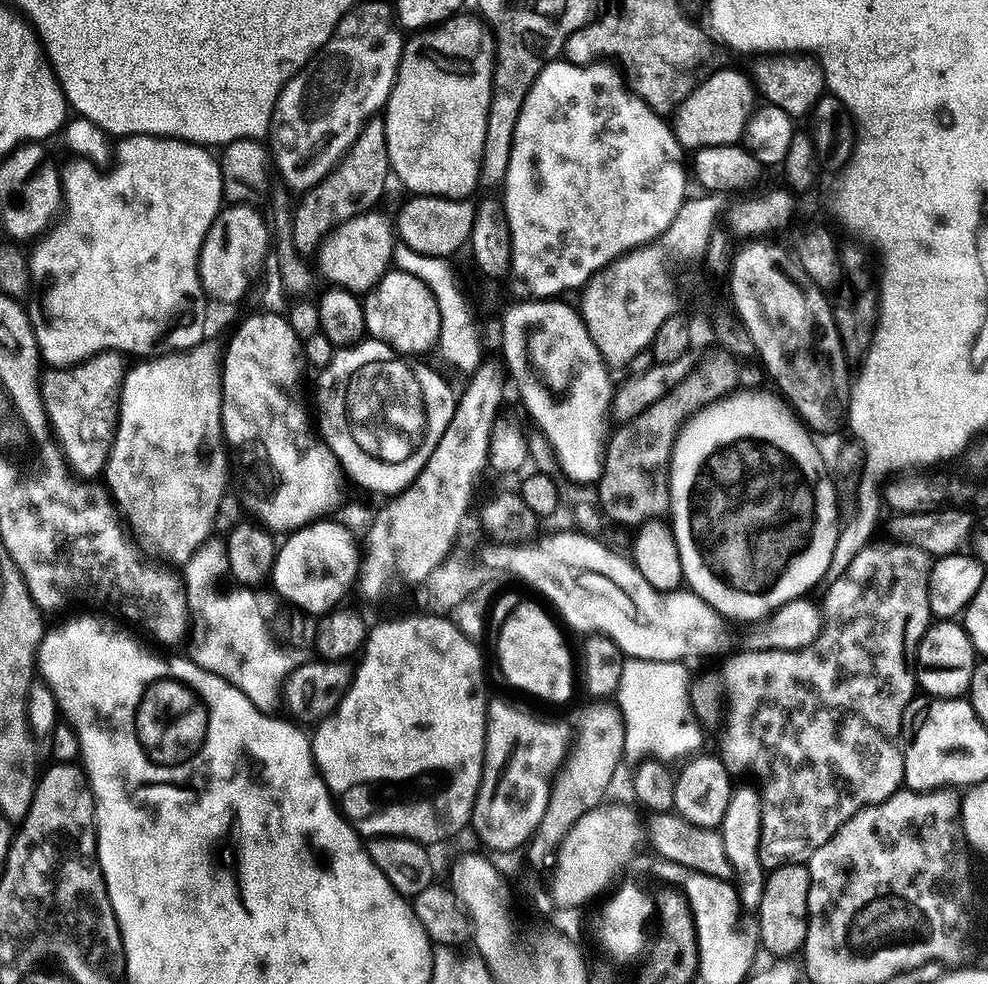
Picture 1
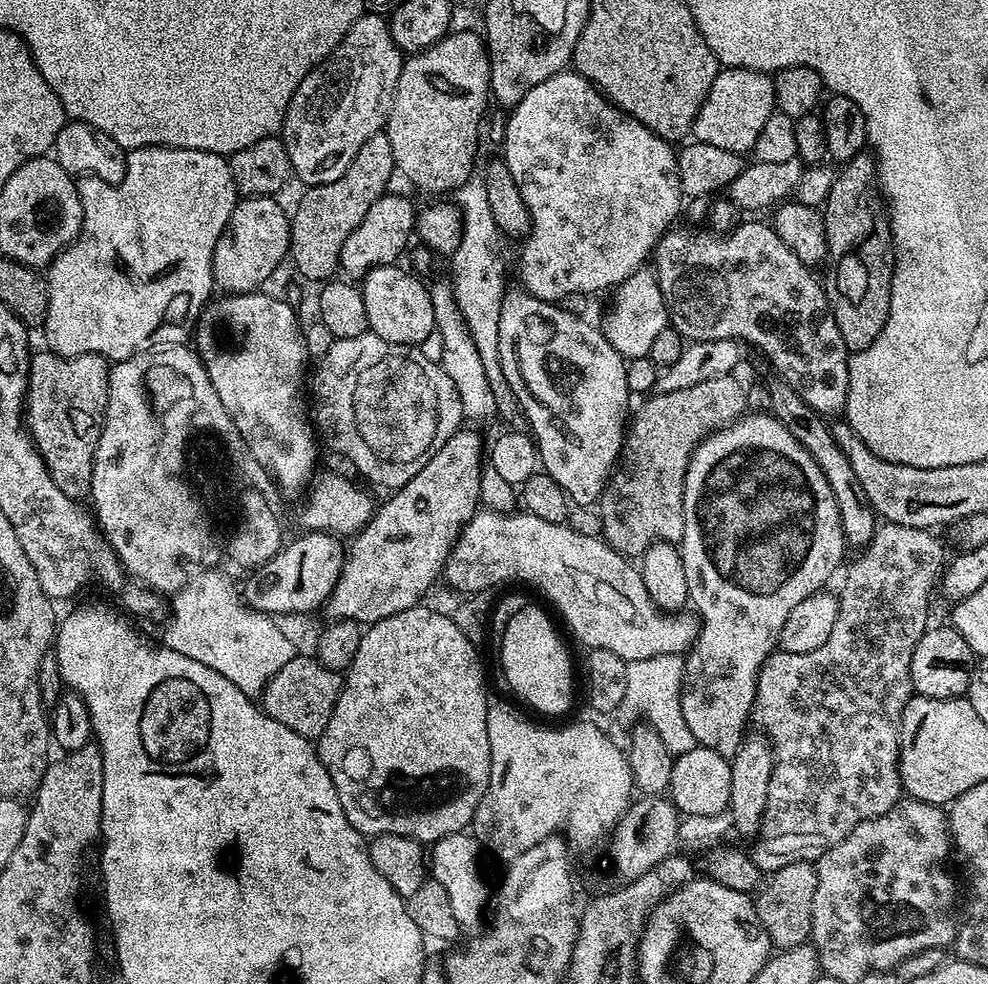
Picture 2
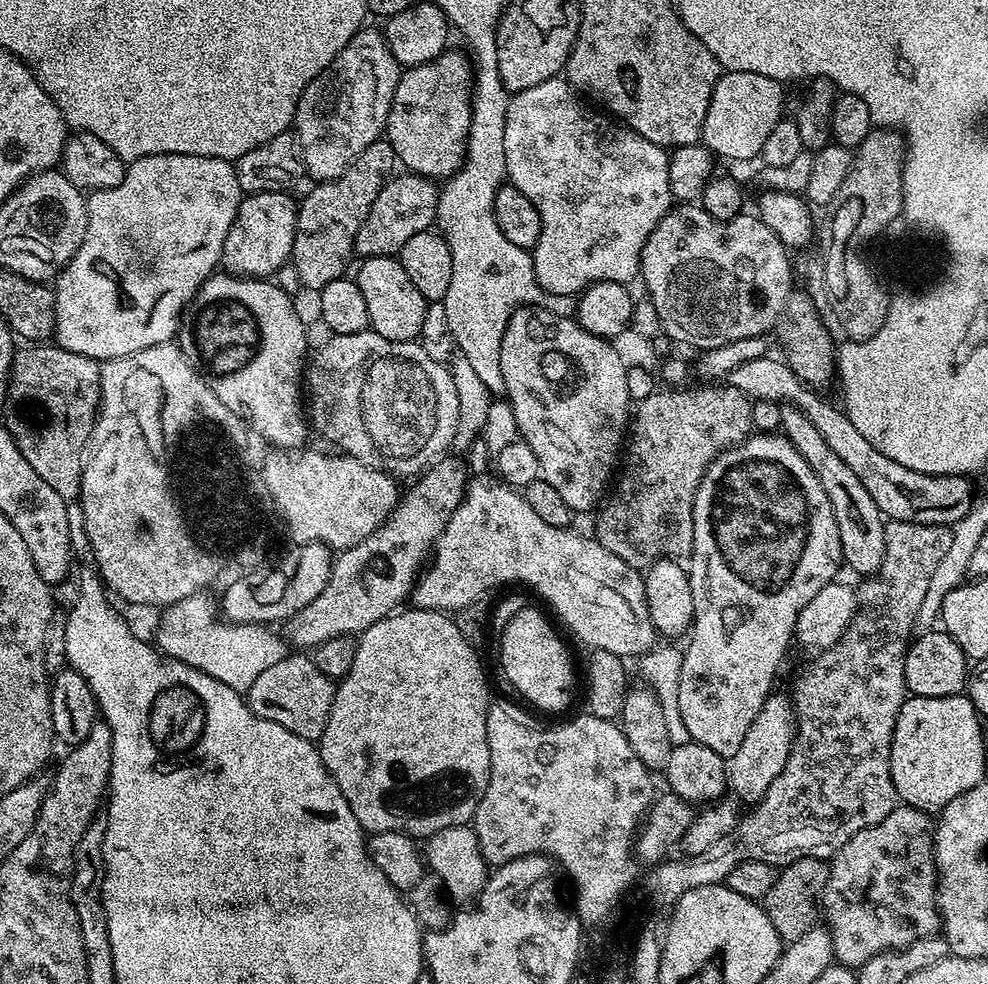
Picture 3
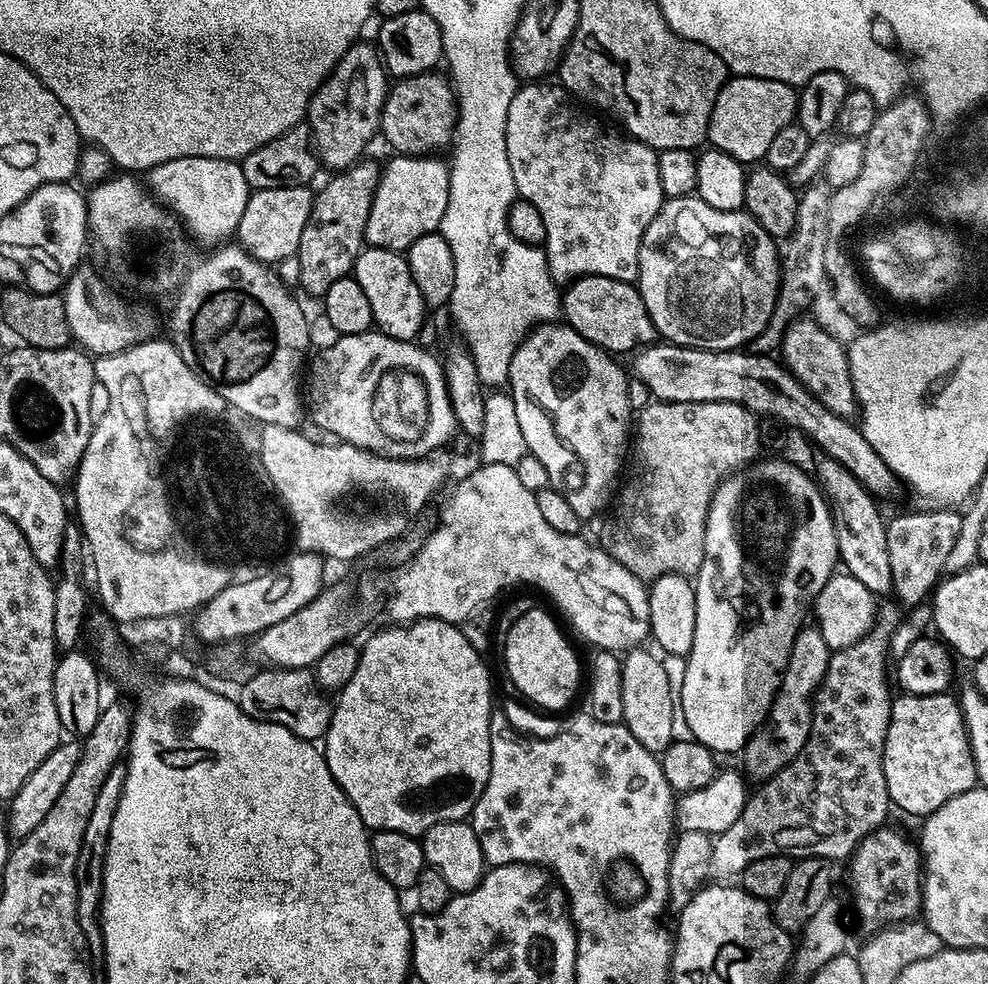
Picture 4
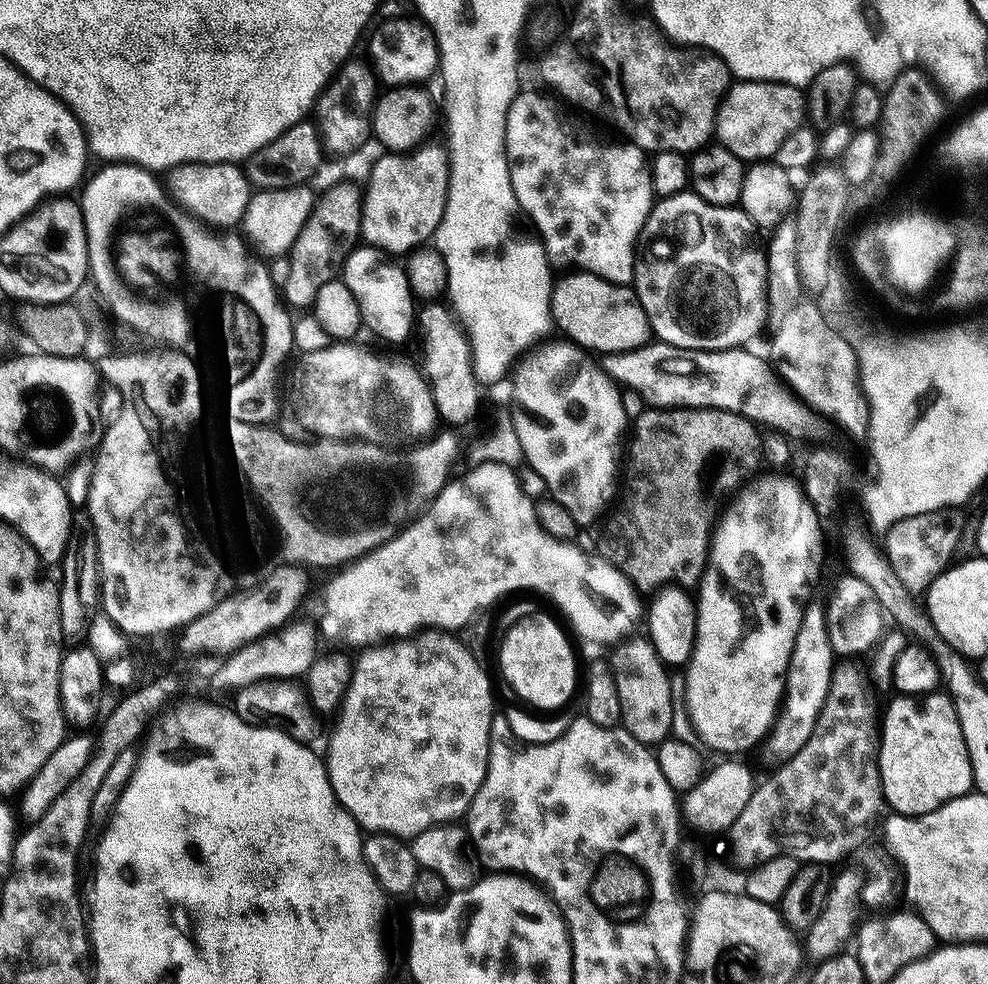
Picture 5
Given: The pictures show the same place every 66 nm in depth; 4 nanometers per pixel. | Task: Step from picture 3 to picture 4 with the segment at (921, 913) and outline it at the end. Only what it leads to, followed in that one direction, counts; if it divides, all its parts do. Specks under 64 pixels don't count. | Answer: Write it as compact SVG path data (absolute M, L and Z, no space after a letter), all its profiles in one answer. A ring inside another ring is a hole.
M881 826L871 832L847 861L856 916L872 930L902 924L913 919L922 908L922 857L917 845L888 827Z

